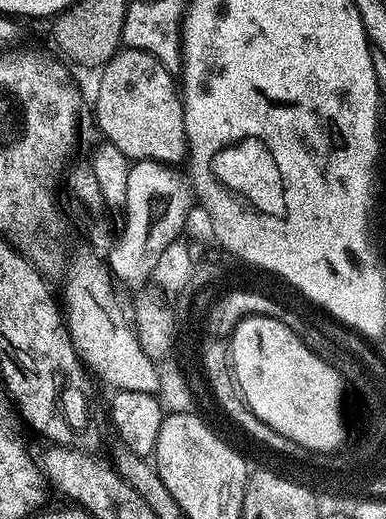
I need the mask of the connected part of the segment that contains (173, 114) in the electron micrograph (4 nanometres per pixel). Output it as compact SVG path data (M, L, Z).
M122 47L116 52L112 58L106 62L100 69L99 75L101 77L97 80L97 101L93 104L93 116L97 119L97 128L106 136L107 139L113 143L112 147L119 151L130 162L139 160L154 160L159 164L166 166L176 166L180 160L184 161L189 155L189 143L187 142L187 130L185 129L185 106L183 103L182 93L179 91L178 81L175 79L174 73L168 72L161 62L151 54L147 54L138 48Z

